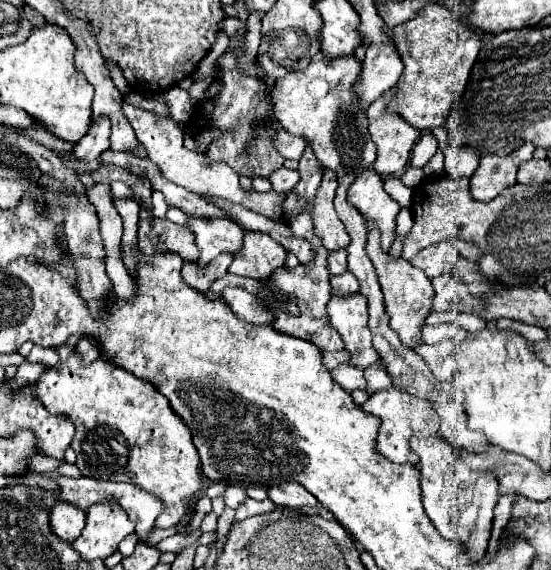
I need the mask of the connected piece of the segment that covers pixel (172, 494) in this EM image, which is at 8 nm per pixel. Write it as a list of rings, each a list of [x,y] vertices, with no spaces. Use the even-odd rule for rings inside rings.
[[[78,354],[46,370],[42,378],[36,380],[36,396],[50,410],[50,414],[66,414],[76,426],[76,436],[72,448],[78,454],[76,466],[84,476],[112,480],[112,482],[130,482],[160,498],[166,504],[166,510],[158,516],[158,528],[170,528],[184,518],[194,504],[194,498],[206,488],[206,476],[202,474],[200,456],[192,442],[188,424],[172,410],[166,396],[162,396],[154,384],[130,376],[124,368],[114,368],[114,364],[98,358],[90,368],[84,368],[78,360]]]

